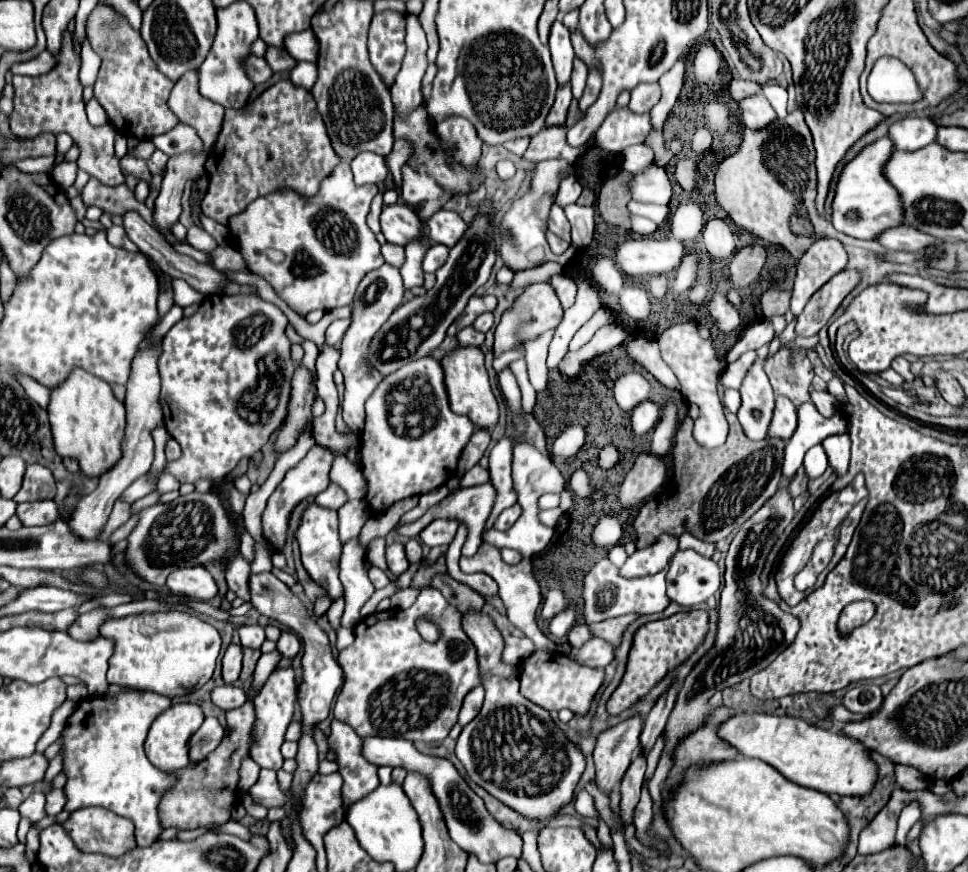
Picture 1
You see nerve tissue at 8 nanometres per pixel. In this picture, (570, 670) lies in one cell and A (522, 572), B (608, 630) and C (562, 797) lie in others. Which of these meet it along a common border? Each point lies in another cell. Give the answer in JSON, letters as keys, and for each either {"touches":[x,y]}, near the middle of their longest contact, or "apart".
{"A":{"touches":[545,650]},"B":"apart","C":{"touches":[529,699]}}

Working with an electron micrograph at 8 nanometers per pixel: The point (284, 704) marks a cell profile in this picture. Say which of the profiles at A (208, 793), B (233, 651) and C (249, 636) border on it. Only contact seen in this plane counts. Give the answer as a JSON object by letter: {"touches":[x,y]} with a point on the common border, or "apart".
{"A":{"touches":[251,729]},"B":"apart","C":"apart"}

